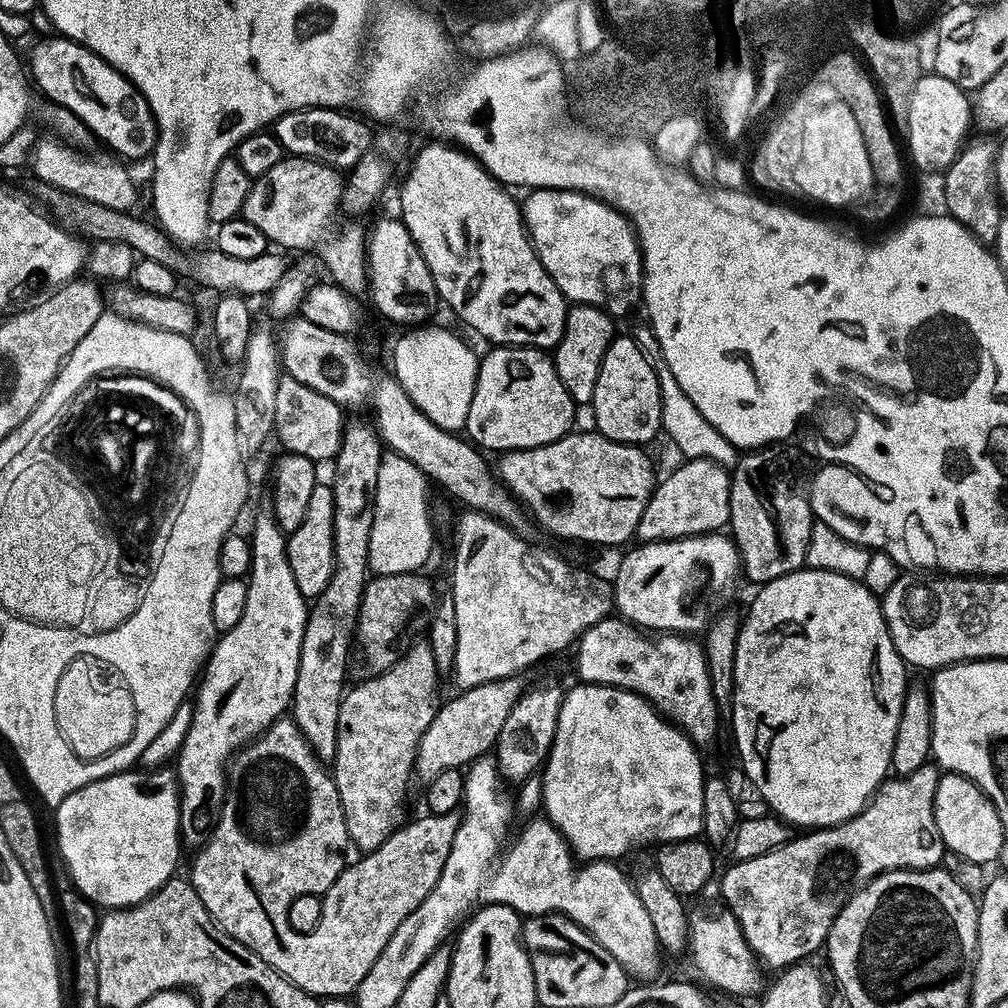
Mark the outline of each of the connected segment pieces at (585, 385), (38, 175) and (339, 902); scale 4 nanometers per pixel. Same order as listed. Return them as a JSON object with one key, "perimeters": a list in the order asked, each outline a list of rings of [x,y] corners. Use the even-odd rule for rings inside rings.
{"perimeters":[[[[573,303],[568,309],[564,333],[554,349],[554,363],[558,378],[562,378],[562,384],[566,386],[577,406],[588,406],[592,403],[594,386],[598,386],[602,358],[618,332],[612,323],[613,317],[603,307],[594,304]]],[[[56,138],[42,139],[35,145],[30,153],[30,165],[34,171],[35,179],[44,180],[53,184],[62,191],[73,192],[90,202],[101,203],[102,206],[117,208],[122,212],[136,207],[136,184],[132,176],[123,168],[121,161],[116,158],[107,160],[104,156],[86,156],[83,151],[69,146]]],[[[459,811],[423,815],[412,822],[410,820],[402,824],[382,846],[363,855],[359,864],[349,865],[325,893],[319,925],[310,933],[280,936],[276,944],[272,944],[272,963],[269,966],[293,985],[317,998],[346,998],[353,995],[365,980],[366,974],[375,967],[394,930],[418,908],[430,890],[437,885],[447,855],[450,854],[454,835],[458,834],[461,817]]]]}

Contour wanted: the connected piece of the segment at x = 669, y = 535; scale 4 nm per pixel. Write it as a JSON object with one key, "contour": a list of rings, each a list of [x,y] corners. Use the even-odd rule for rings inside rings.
{"contour":[[[712,460],[683,461],[655,491],[639,522],[637,537],[644,542],[675,540],[723,529],[729,520],[730,474]],[[723,526],[723,527],[722,527]]]}

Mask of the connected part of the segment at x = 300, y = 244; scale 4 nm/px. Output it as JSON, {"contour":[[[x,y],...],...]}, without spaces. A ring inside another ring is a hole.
{"contour":[[[288,156],[264,176],[253,179],[242,219],[258,226],[269,242],[281,244],[276,245],[281,249],[312,248],[323,238],[336,212],[338,214],[345,185],[345,177],[332,165],[310,160],[307,156]]]}

